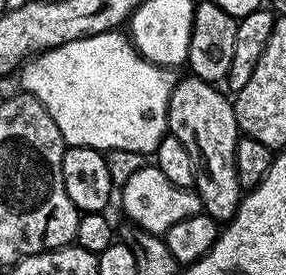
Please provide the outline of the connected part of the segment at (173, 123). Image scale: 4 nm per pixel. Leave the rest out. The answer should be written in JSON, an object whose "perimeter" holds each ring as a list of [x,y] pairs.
{"perimeter":[[[192,75],[178,80],[169,100],[168,132],[183,143],[196,170],[195,192],[201,197],[201,208],[218,223],[227,223],[237,213],[243,190],[235,171],[235,147],[239,140],[237,116],[233,101],[211,81]]]}

